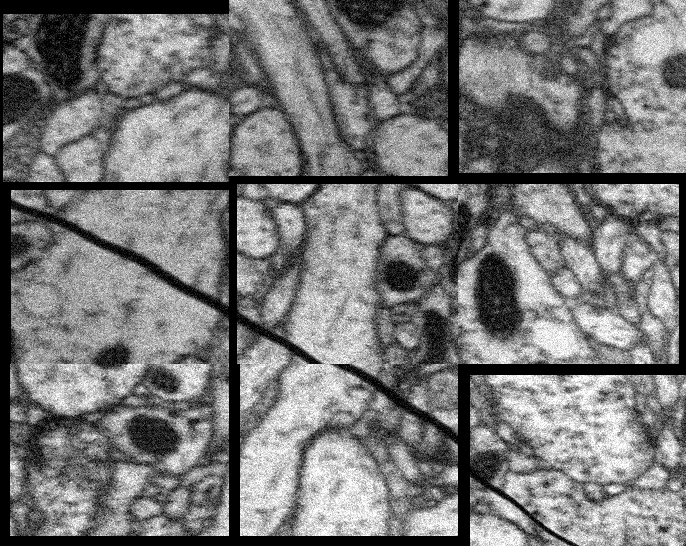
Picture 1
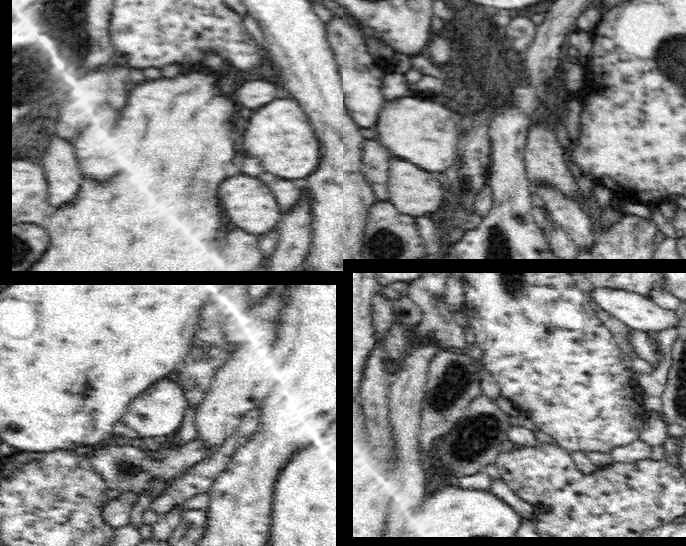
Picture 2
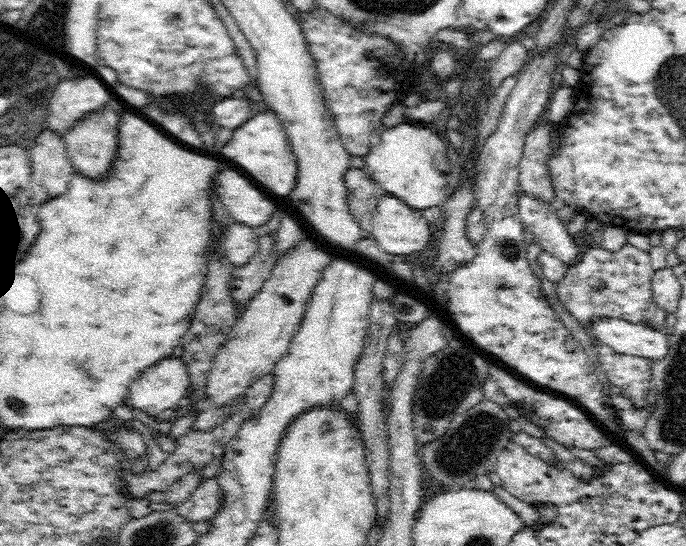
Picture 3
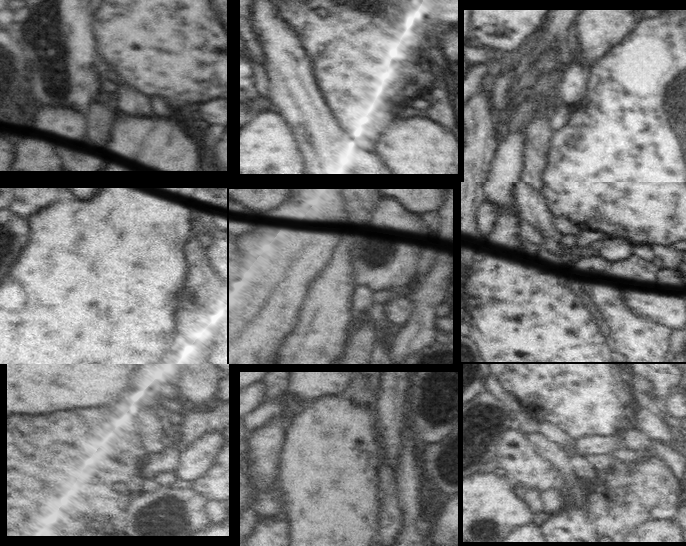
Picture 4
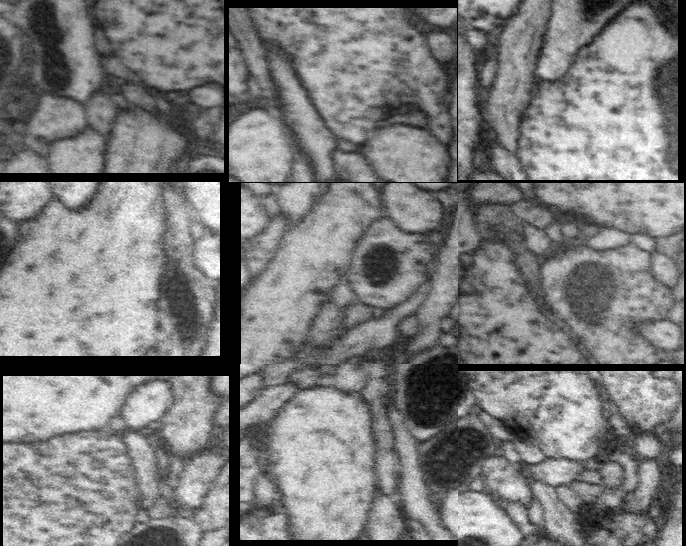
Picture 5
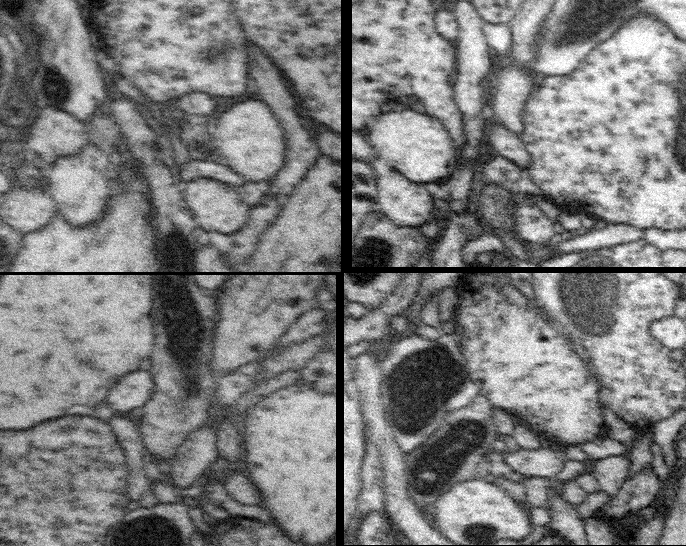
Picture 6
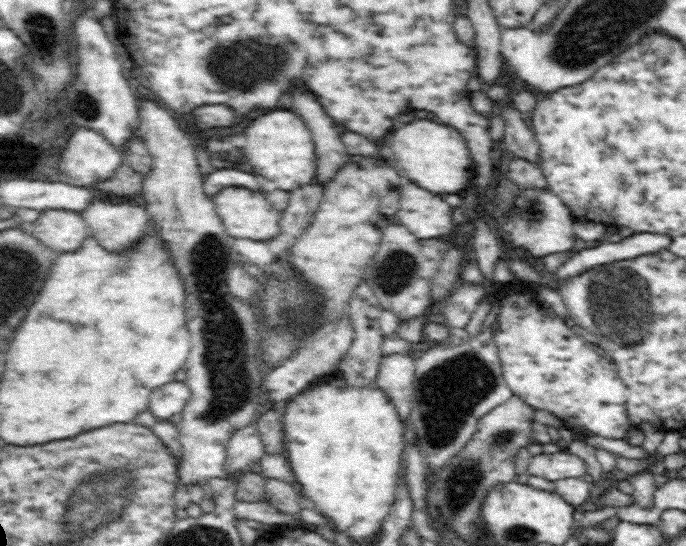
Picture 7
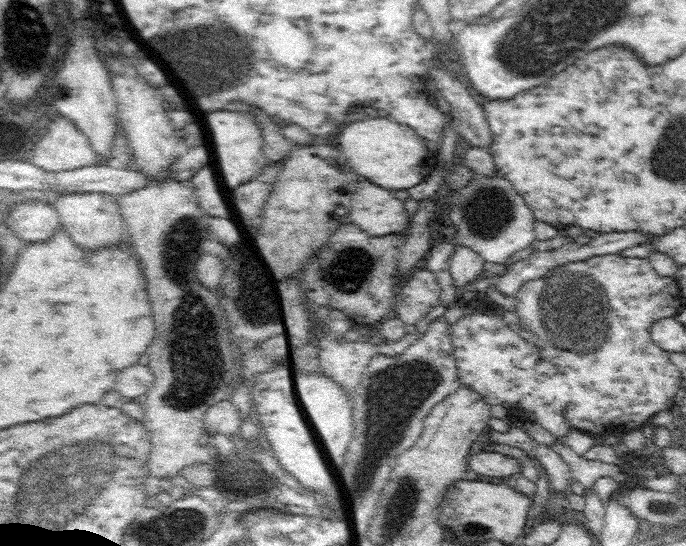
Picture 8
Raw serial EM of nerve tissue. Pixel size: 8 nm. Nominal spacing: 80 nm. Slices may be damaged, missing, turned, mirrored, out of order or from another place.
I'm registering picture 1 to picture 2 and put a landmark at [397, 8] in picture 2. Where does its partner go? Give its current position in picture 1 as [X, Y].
[389, 25]

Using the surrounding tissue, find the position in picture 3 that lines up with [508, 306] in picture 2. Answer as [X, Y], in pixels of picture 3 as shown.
[492, 335]

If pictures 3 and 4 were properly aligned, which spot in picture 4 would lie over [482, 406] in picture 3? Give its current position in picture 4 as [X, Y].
[484, 399]

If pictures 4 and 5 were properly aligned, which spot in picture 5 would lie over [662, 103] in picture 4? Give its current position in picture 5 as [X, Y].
[648, 82]

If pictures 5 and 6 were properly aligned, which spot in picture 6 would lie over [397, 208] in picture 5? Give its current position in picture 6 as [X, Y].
[393, 201]

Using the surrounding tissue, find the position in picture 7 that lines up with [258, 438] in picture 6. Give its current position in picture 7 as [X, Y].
[304, 445]

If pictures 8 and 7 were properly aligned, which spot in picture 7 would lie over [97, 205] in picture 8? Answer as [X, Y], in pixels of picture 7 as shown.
[122, 221]

